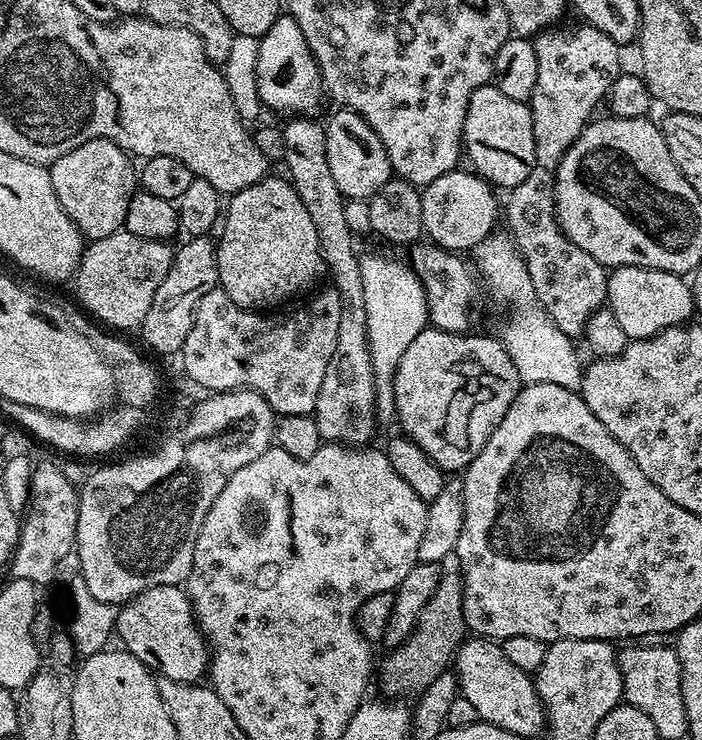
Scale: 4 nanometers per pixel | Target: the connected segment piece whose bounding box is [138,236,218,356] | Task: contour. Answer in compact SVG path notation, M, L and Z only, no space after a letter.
M194 236L185 239L185 244L175 249L170 270L166 278L162 278L162 286L158 286L158 294L154 294L154 302L150 302L150 311L139 326L138 335L164 356L183 349L202 294L217 287L216 244L210 241L208 236Z

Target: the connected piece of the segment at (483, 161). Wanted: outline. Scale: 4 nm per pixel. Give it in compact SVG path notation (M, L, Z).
M495 83L483 84L468 99L462 148L467 159L472 159L471 167L477 176L483 176L497 189L511 190L518 182L526 182L536 164L532 111L527 103L514 102L514 98L502 94Z

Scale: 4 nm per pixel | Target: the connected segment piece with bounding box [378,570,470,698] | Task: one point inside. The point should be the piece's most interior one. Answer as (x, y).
(429, 650)

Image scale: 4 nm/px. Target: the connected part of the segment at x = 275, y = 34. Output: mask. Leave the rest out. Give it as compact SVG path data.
M282 14L274 26L259 37L259 42L256 85L261 105L276 112L292 112L288 114L315 113L312 111L319 106L320 99L325 99L326 93L320 81L320 68L306 42L306 34L302 34L302 26L298 26L292 16Z

